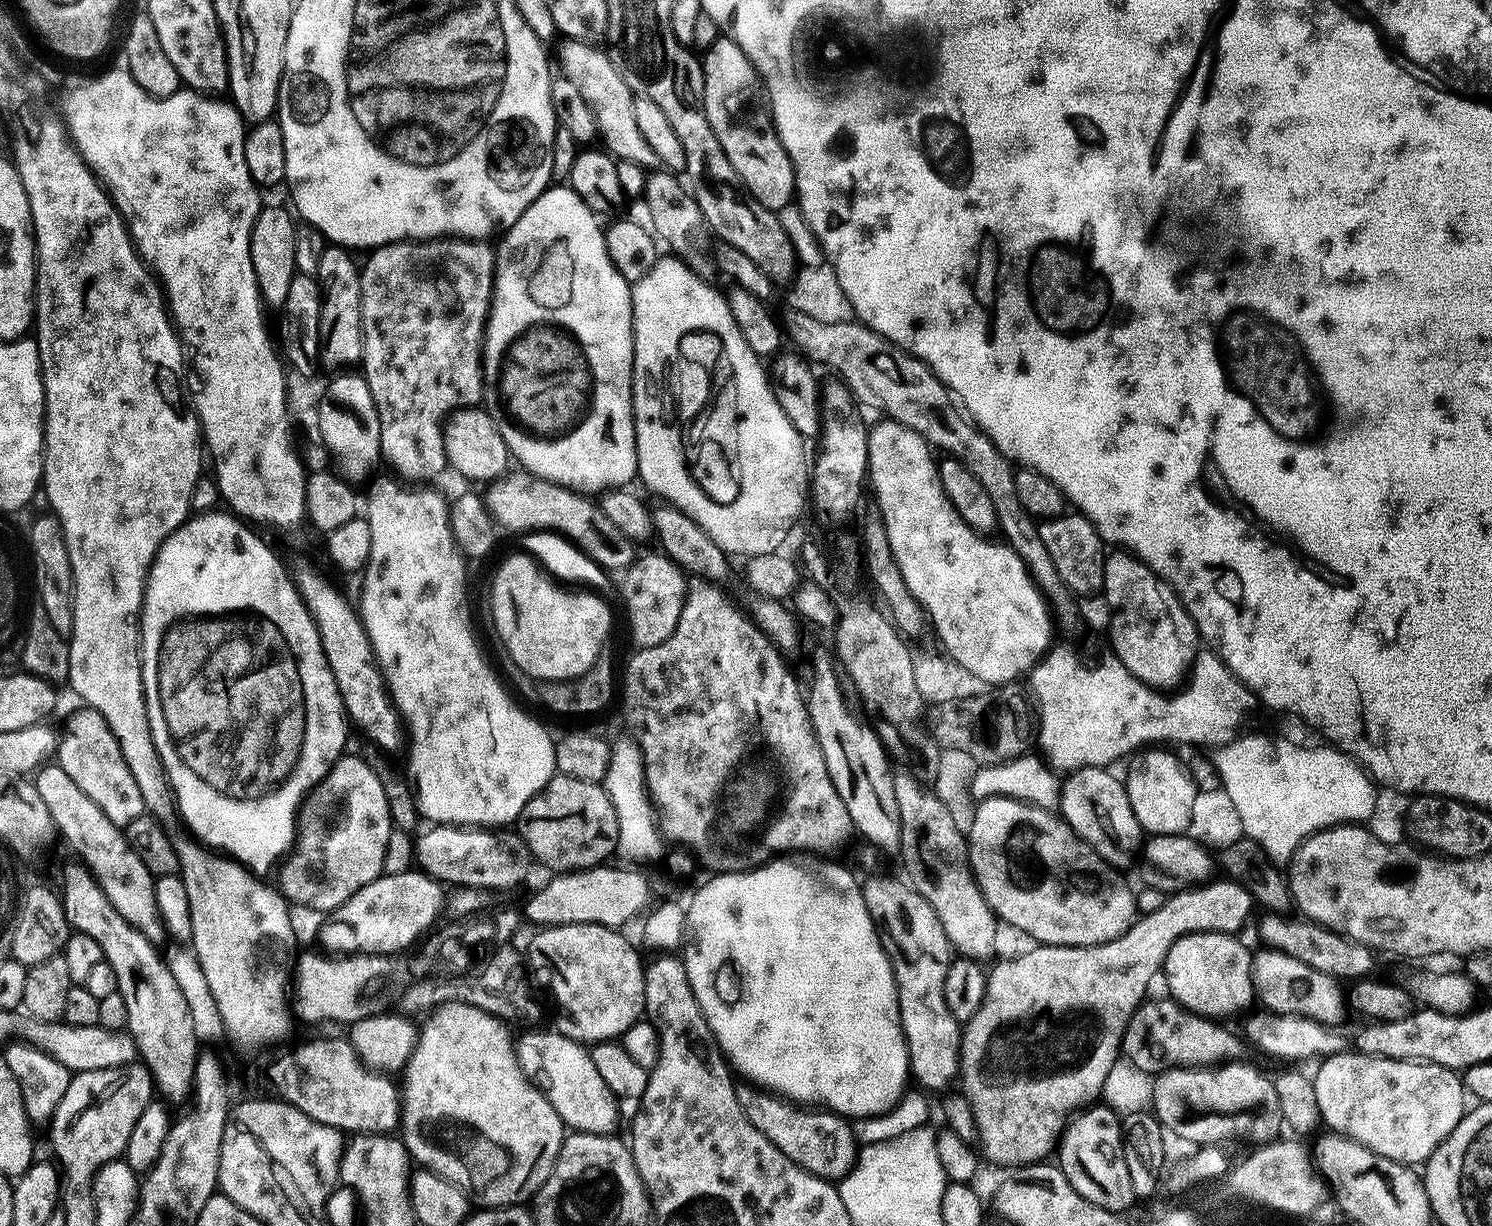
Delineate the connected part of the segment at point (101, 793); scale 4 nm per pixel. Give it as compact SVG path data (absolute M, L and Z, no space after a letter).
M87 706L80 709L64 724L63 734L58 740L58 767L66 770L70 778L114 822L123 830L134 818L145 815L146 805L142 798L142 790L138 790L138 782L134 782L134 774L130 774L130 766L126 766L126 758L122 758L120 741L114 738L106 718L98 714L98 710Z

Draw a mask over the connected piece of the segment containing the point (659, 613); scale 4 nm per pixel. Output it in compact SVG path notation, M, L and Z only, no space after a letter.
M663 554L657 556L637 555L623 569L624 604L628 607L628 628L637 649L658 646L678 626L678 618L684 609L686 576L673 560Z

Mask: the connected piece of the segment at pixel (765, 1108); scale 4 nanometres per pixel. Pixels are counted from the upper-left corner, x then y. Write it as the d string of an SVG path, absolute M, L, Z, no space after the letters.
M756 1086L748 1087L752 1088L737 1087L736 1093L750 1126L754 1126L758 1134L766 1134L790 1162L805 1168L811 1176L829 1182L839 1181L851 1171L856 1162L858 1141L847 1119L831 1110L805 1110L795 1103L785 1102L779 1095L769 1094Z

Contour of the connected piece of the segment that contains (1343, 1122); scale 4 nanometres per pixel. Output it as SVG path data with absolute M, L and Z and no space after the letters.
M1356 1050L1338 1052L1319 1064L1314 1083L1321 1121L1329 1124L1333 1133L1357 1140L1399 1164L1423 1165L1464 1117L1466 1089L1453 1069L1415 1060L1365 1056Z

